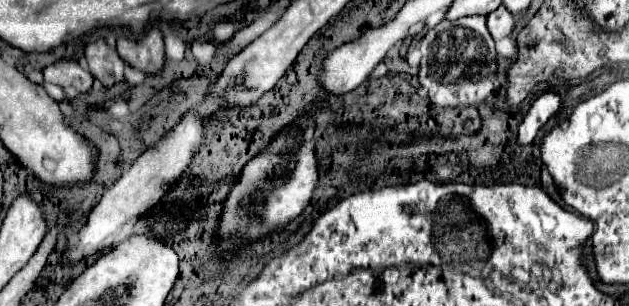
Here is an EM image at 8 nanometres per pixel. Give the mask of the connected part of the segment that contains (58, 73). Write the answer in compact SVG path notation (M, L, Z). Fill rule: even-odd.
M58 61L44 69L44 83L58 85L62 89L74 89L76 93L88 93L92 89L92 75L76 61Z

